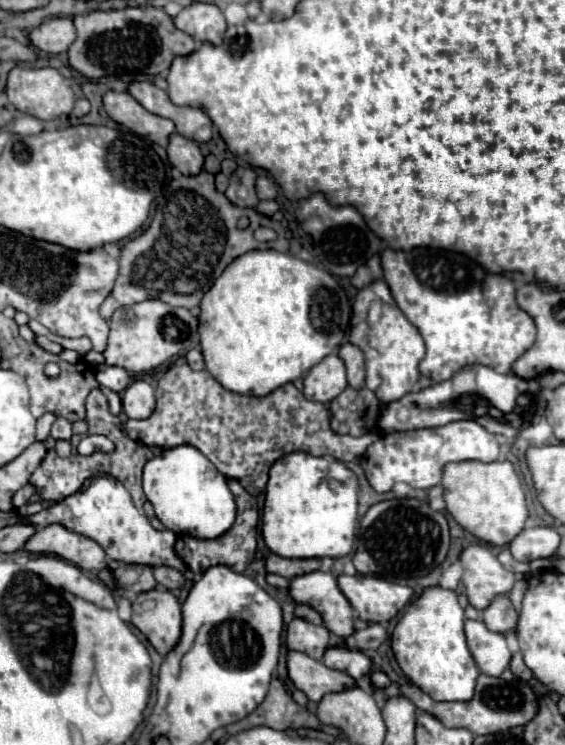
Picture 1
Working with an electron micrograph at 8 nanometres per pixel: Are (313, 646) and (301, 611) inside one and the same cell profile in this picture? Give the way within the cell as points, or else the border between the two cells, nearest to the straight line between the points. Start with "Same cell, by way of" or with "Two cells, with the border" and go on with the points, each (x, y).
Two cells, with the border (296, 616), (300, 617), (301, 619), (305, 619), (305, 621), (309, 621), (309, 623), (313, 623), (313, 625), (323, 624)

